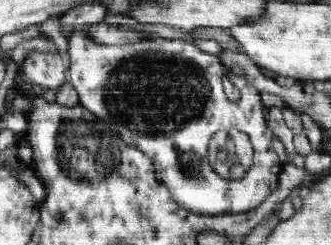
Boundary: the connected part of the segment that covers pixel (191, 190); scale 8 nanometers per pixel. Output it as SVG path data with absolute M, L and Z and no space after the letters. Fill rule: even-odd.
M85 31L72 34L68 40L70 55L70 83L77 91L80 103L93 115L100 117L120 133L124 142L141 150L153 163L160 182L167 186L173 199L182 208L198 216L234 215L260 206L278 188L282 171L279 145L267 126L267 109L259 91L222 65L214 54L202 52L193 43L182 40L152 38L132 44L98 44ZM224 82L230 82L240 91L240 99L231 102L224 92ZM235 128L245 132L254 151L250 170L239 179L227 179L211 168L207 158L208 144L216 131Z

